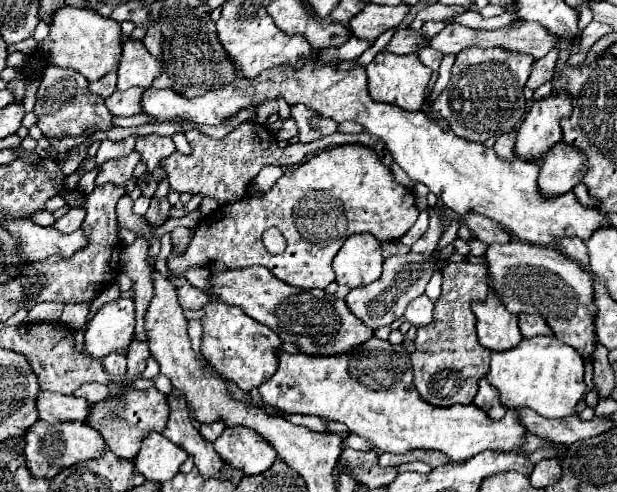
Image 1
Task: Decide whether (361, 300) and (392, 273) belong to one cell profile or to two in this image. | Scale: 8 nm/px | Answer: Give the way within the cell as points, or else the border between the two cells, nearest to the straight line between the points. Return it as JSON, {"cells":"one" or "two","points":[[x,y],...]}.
{"cells":"one","points":[[378,288]]}

